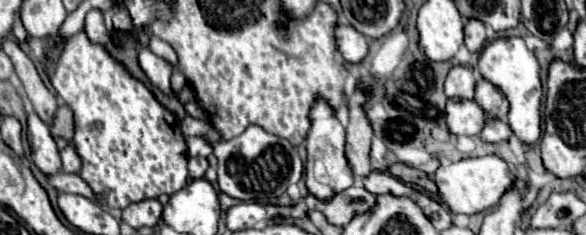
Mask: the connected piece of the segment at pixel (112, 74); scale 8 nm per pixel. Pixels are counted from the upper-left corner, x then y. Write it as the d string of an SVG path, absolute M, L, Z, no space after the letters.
M84 31L72 35L64 41L64 49L60 53L54 75L50 77L54 91L66 101L66 105L74 111L74 149L82 161L80 177L90 185L94 193L100 193L104 187L110 189L110 197L106 199L106 207L124 209L130 203L138 203L144 199L156 199L166 193L172 195L180 191L188 181L188 153L186 139L180 131L180 121L172 111L168 111L158 99L150 93L150 89L132 77L126 67L116 61L104 45L92 43Z

